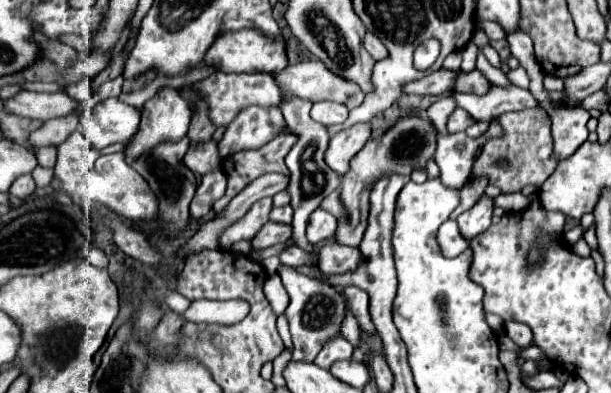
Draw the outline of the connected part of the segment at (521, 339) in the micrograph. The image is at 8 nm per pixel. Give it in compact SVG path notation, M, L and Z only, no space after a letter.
M506 321L506 323L504 323L504 333L506 333L514 343L518 343L520 347L530 347L530 343L532 343L532 331L530 331L530 327L524 325L524 323Z

